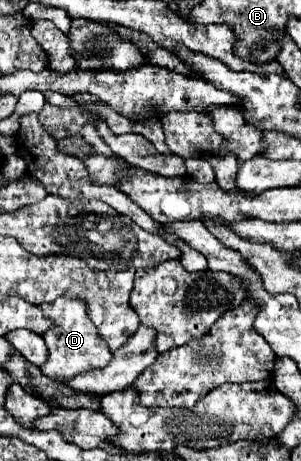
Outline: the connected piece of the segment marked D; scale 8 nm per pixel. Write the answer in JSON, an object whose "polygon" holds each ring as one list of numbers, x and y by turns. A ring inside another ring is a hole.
{"polygon":[[57,298,55,302,43,304,39,308,43,310,43,314,47,314,47,318,51,318,51,322,55,322,55,326,51,326,47,334,43,334,43,340,49,348,49,358,41,366,41,372,47,378,63,382,63,380,73,378,79,372,93,370,93,368,105,368,111,362,113,354,107,350,107,344,99,338,95,326,87,318,83,302,73,300,73,298]]}

